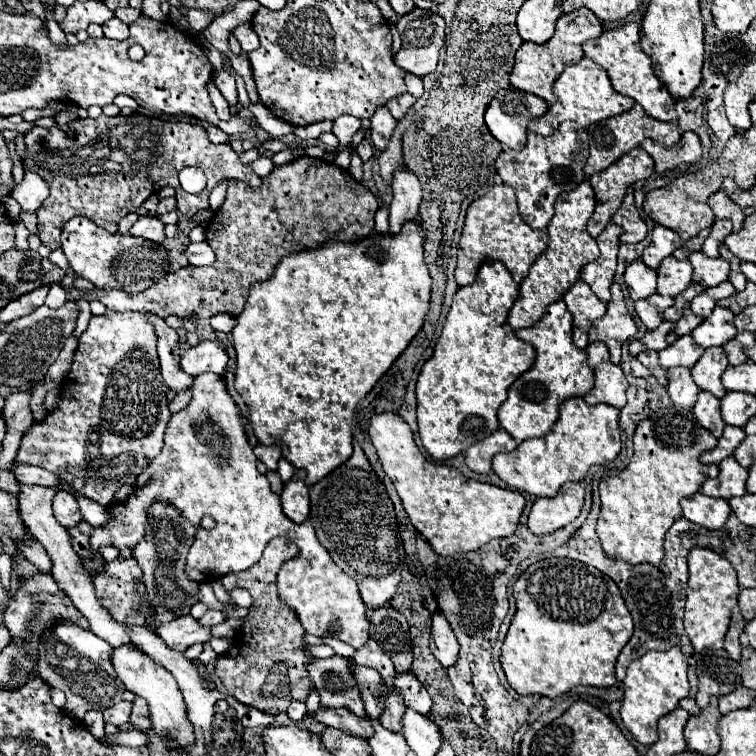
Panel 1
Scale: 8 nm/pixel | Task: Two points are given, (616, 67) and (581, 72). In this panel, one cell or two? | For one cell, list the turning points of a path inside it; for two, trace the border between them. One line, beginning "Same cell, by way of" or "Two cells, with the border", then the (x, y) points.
Two cells, with the border (584, 55), (607, 71), (613, 88), (619, 94), (632, 98), (636, 103)

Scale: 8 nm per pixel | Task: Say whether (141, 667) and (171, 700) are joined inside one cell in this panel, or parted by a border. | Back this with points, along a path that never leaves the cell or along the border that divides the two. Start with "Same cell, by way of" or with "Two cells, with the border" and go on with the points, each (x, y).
Same cell, by way of (153, 687)

